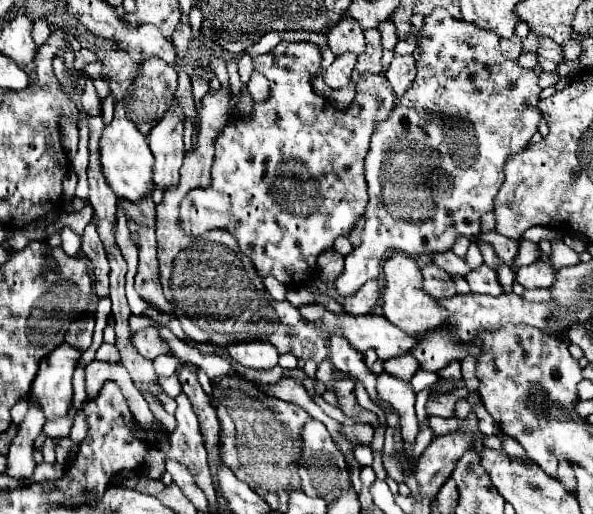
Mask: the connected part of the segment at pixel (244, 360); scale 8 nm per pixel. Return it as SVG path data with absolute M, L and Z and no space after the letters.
M249 341L249 343L233 343L227 347L229 355L243 367L253 369L273 369L277 365L279 353L269 341Z

